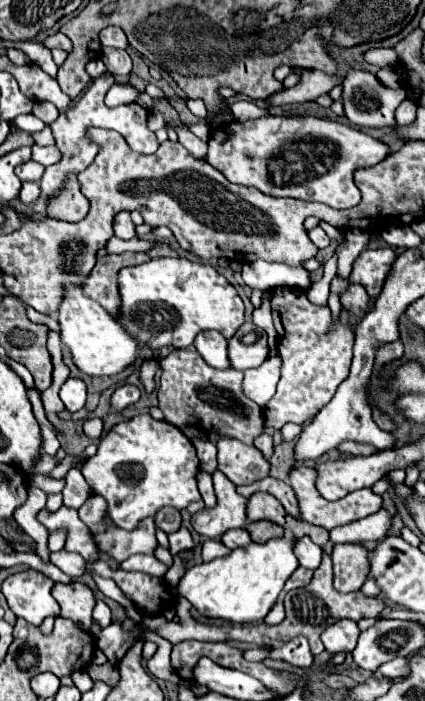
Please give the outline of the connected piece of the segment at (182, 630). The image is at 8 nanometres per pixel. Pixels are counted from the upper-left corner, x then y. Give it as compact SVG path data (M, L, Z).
M323 553L323 561L321 567L313 573L313 579L309 581L307 587L301 589L293 589L285 595L285 611L287 617L283 623L279 625L265 625L265 623L257 623L257 625L245 625L245 627L229 627L229 625L221 625L221 627L209 627L209 625L201 625L197 623L191 615L189 615L189 607L191 603L187 599L180 597L175 604L176 615L179 621L167 621L163 613L155 616L143 615L143 622L153 631L157 631L161 637L169 639L173 645L185 639L197 639L197 641L239 641L239 643L247 643L247 645L257 645L257 647L281 647L283 643L291 641L297 635L303 635L309 645L311 645L311 653L319 655L325 651L323 643L321 643L321 631L325 631L327 627L331 627L333 623L341 621L341 619L351 619L351 621L359 621L363 617L379 617L385 603L381 599L371 599L365 597L361 591L353 591L353 593L339 593L333 587L333 571L331 571L331 557L327 553Z

